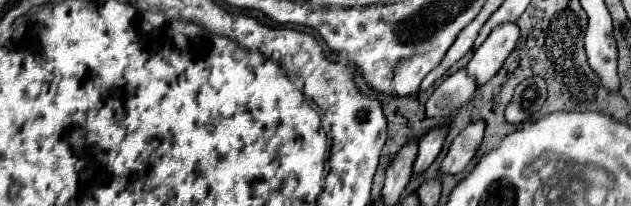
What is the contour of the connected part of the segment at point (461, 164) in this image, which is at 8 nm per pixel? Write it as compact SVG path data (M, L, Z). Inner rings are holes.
M473 122L469 124L451 144L447 156L441 162L439 172L441 174L459 174L467 168L467 164L473 160L475 152L479 150L481 138L483 138L485 122Z

